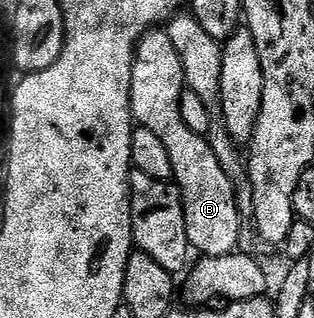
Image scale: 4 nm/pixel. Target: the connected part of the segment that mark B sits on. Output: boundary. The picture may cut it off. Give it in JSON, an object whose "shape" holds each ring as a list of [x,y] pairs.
{"shape":[[[167,32],[145,33],[136,46],[136,58],[132,64],[130,103],[133,122],[139,128],[154,131],[170,154],[174,184],[180,190],[184,204],[189,246],[206,257],[234,253],[237,252],[241,224],[235,189],[230,179],[226,179],[226,171],[222,171],[222,163],[218,163],[207,137],[199,137],[182,123],[180,100],[185,88],[182,59],[178,51],[174,51],[174,43],[170,43]]]}

